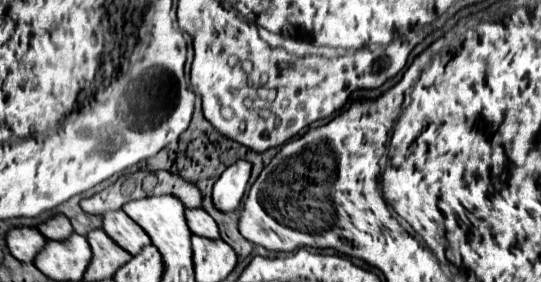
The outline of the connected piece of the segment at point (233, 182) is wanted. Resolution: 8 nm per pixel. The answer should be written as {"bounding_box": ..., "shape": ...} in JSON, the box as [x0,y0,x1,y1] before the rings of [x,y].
{"bounding_box":[214,160,252,212],"shape":[[[238,160],[228,166],[214,184],[214,204],[222,212],[232,212],[240,206],[244,190],[252,174],[252,164],[248,160]]]}

